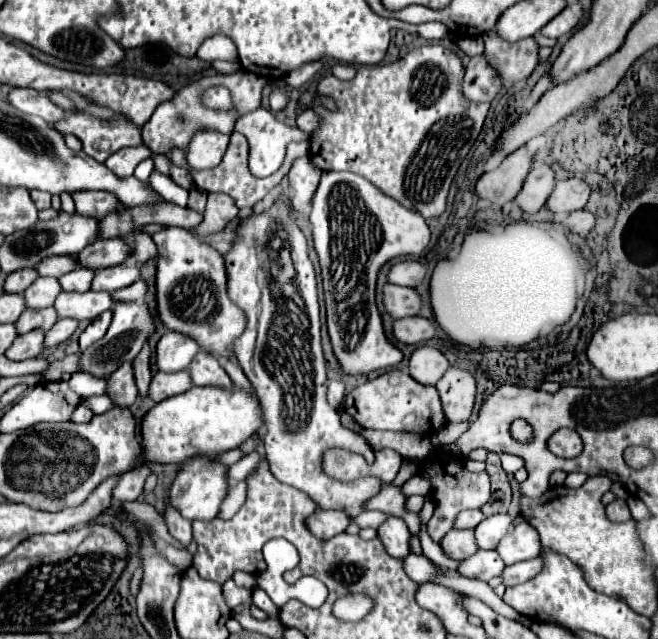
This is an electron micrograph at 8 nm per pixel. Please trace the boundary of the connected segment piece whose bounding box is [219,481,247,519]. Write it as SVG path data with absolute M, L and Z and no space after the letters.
M239 481L237 485L233 485L229 489L227 499L221 503L219 519L231 519L235 515L235 511L239 511L239 507L245 503L245 495L247 495L247 485L243 481Z

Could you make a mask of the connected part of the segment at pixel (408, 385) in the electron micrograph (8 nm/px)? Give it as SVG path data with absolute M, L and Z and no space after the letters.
M391 369L383 375L357 385L351 393L345 395L345 411L365 429L383 429L383 431L405 431L427 435L445 425L445 415L435 387L425 387L411 379L411 375Z

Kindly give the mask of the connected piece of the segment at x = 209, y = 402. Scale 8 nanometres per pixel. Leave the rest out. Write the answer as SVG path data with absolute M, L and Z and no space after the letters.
M191 387L189 391L157 403L143 415L141 421L141 455L133 463L133 469L153 463L183 465L195 455L219 455L229 449L237 449L253 433L261 429L259 401L255 395L243 389L219 389L219 387Z

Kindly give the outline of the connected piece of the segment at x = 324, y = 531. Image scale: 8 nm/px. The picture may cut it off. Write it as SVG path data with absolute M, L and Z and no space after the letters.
M315 511L315 515L305 519L309 531L317 539L329 539L329 537L343 533L347 529L349 521L351 519L341 511Z

